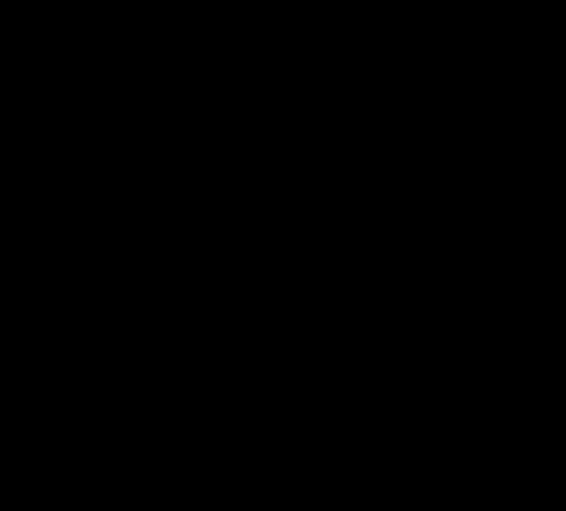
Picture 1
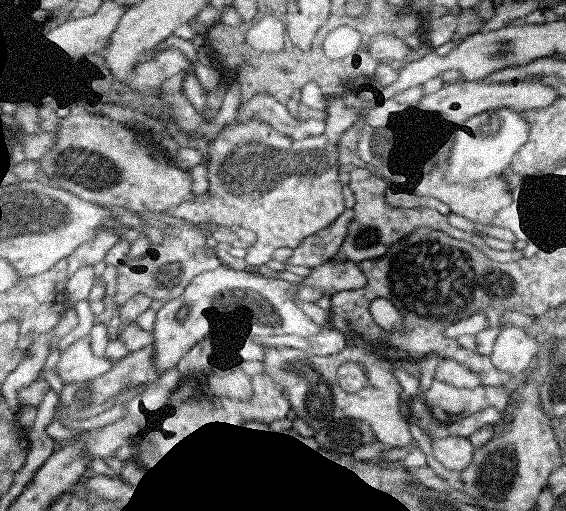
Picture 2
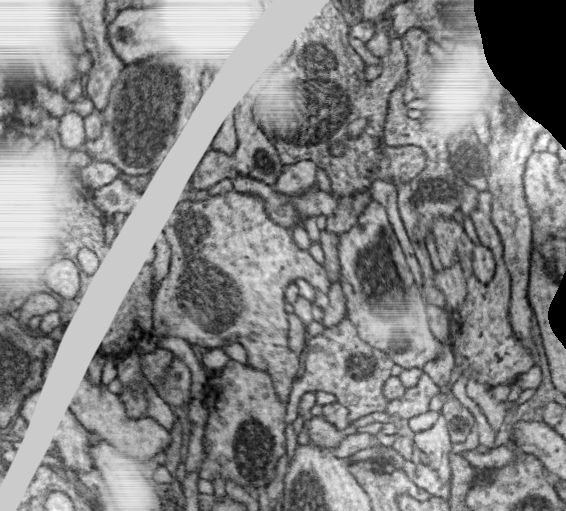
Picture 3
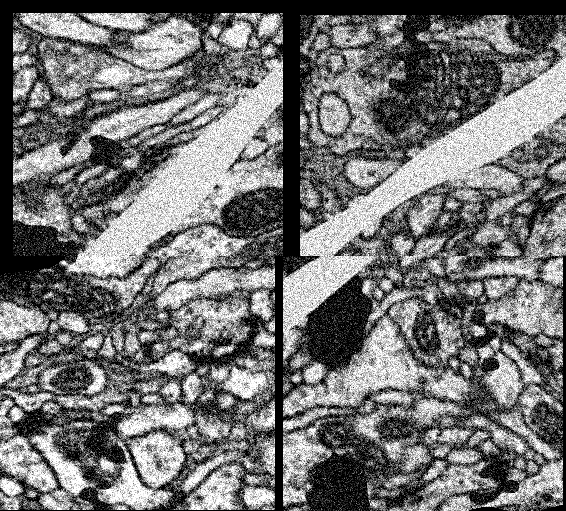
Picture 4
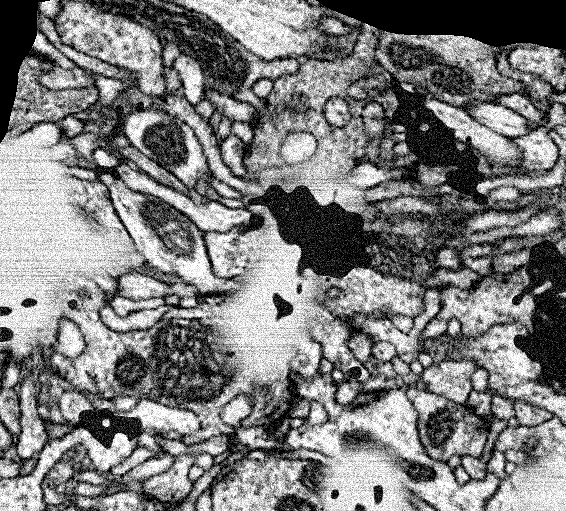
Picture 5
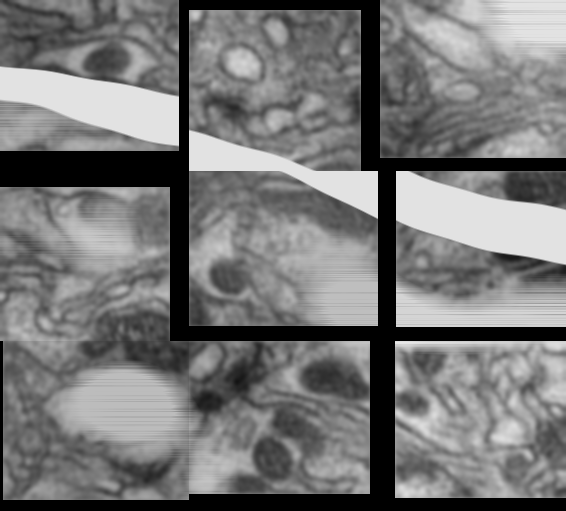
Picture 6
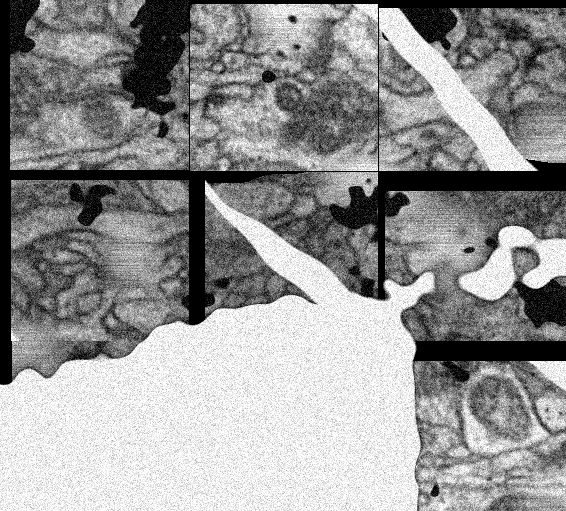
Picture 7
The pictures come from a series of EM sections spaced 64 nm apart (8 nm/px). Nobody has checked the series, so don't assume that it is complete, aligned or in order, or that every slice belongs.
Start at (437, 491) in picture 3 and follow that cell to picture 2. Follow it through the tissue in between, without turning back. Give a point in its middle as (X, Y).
(36, 354)

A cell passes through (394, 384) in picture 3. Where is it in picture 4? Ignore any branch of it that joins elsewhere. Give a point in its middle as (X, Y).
(471, 357)

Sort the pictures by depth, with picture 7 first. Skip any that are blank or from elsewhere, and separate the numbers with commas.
7, 4, 5, 6, 2, 3

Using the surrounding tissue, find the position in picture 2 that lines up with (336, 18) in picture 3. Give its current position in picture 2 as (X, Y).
(540, 303)

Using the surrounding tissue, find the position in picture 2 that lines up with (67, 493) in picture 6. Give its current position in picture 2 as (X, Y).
(517, 449)

